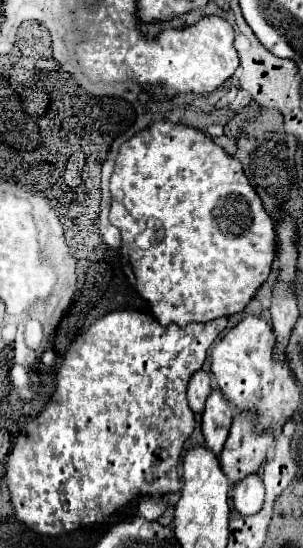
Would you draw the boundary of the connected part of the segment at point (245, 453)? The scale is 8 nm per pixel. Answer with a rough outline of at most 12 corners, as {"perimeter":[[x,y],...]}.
{"perimeter":[[236,411],[220,455],[228,483],[258,473],[272,435]]}

